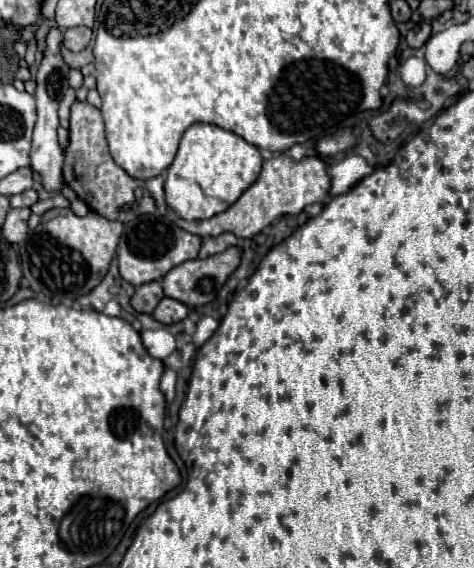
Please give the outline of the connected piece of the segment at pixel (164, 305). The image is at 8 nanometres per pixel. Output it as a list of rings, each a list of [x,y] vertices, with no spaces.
[[[163,297],[153,311],[153,317],[163,325],[171,325],[171,323],[185,319],[187,313],[189,313],[189,307],[185,303],[171,299],[171,297]]]

